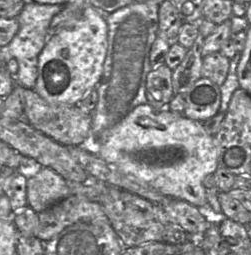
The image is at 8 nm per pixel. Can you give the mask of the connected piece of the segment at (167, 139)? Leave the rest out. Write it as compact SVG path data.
M141 104L100 136L98 156L121 174L134 176L167 197L186 201L198 208L209 223L220 224L227 218L222 212L215 212L206 199L203 180L218 168L218 147L214 136L204 130L202 122L191 120L181 113L156 110L150 104Z

